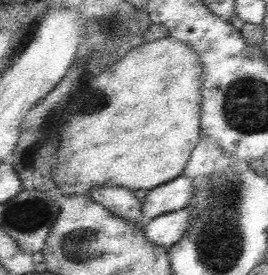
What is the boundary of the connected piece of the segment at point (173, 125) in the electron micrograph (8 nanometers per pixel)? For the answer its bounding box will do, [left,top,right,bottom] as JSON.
[53,36,202,198]

